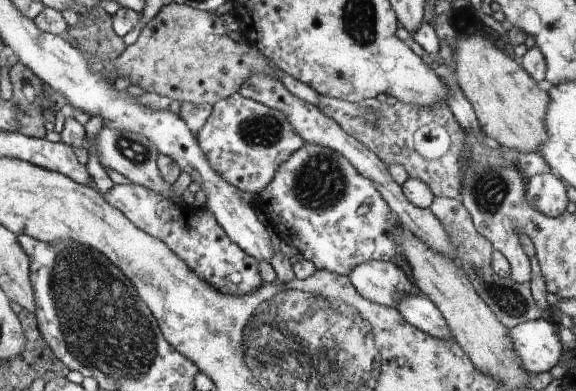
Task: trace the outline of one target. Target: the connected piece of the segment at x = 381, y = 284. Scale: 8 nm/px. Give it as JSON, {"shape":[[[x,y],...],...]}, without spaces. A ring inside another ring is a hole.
{"shape":[[[390,261],[364,262],[347,277],[363,298],[383,306],[396,307],[402,296],[421,293],[403,270]]]}

